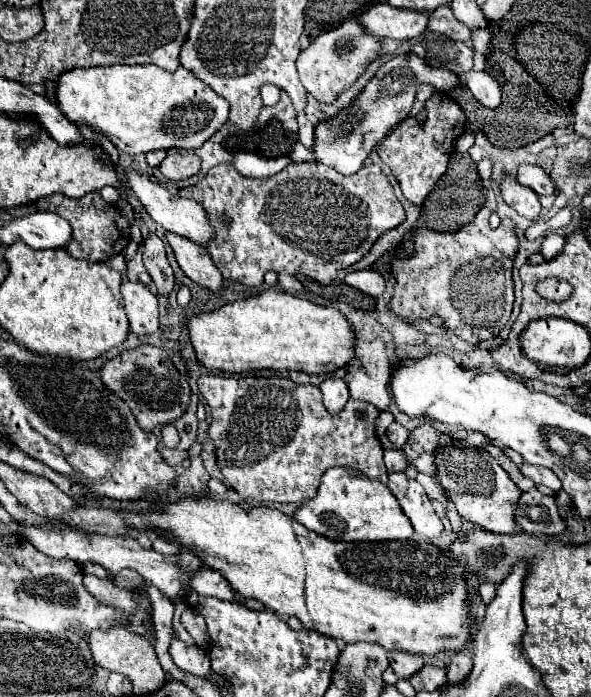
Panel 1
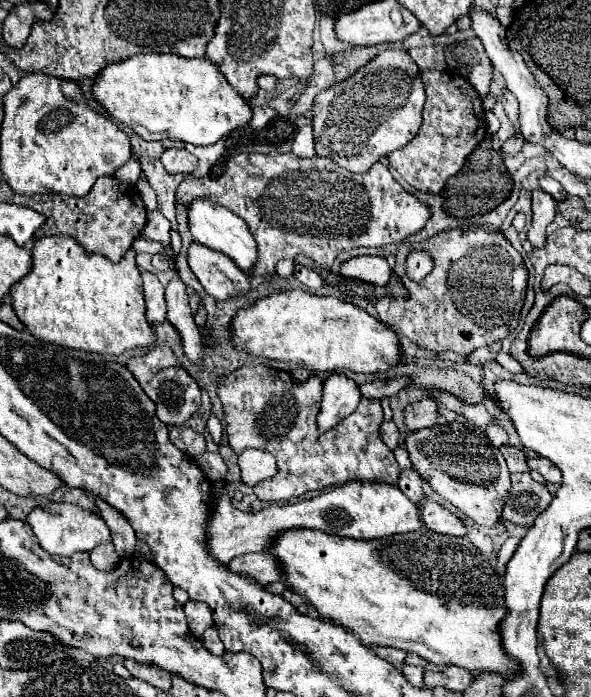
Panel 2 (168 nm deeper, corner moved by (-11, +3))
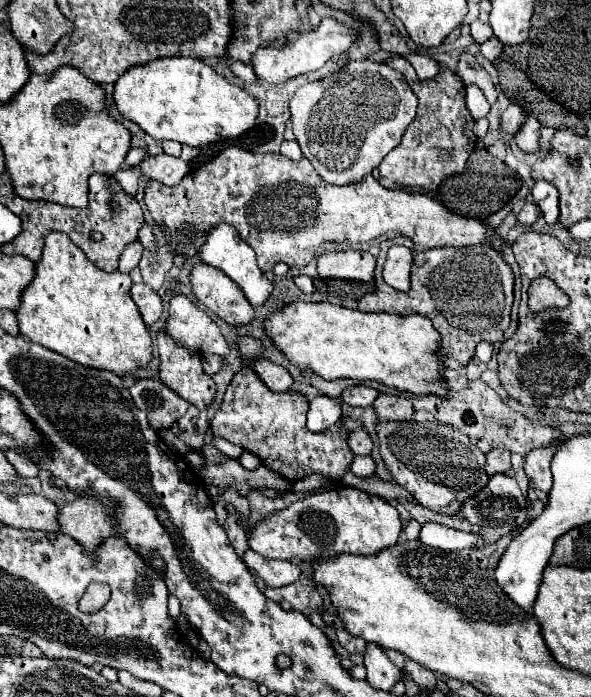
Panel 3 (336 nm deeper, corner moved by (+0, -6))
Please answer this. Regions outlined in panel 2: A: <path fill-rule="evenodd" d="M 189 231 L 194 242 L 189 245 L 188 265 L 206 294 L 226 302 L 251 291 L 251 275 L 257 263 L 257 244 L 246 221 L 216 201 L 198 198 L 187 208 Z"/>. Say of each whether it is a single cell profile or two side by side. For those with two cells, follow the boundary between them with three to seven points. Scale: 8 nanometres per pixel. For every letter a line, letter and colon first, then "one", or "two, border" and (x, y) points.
A: two, border (194, 242), (197, 241), (201, 245), (222, 252), (239, 268), (250, 275)

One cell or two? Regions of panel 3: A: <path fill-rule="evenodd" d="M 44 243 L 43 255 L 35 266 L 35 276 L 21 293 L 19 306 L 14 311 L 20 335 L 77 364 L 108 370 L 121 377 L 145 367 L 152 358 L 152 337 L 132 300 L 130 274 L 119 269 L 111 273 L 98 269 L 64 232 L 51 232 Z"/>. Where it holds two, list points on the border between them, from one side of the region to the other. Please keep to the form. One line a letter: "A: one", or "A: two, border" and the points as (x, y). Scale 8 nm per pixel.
A: one

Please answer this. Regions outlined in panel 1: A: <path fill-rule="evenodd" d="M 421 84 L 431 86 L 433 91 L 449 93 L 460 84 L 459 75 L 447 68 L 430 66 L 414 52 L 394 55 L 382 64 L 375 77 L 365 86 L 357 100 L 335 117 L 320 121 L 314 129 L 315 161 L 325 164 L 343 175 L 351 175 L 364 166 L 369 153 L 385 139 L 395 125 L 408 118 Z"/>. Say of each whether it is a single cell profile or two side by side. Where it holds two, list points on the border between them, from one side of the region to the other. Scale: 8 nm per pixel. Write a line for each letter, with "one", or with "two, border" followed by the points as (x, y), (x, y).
A: one

